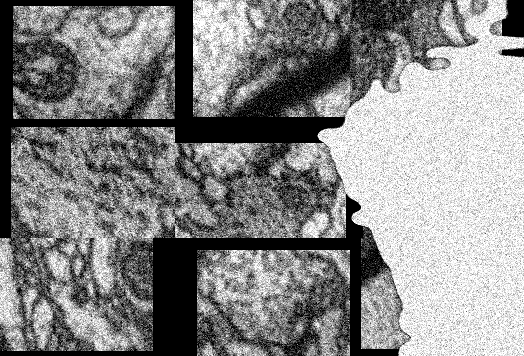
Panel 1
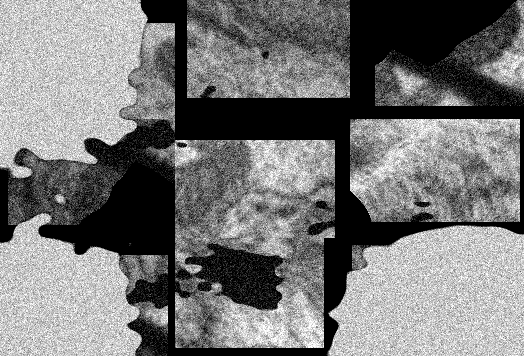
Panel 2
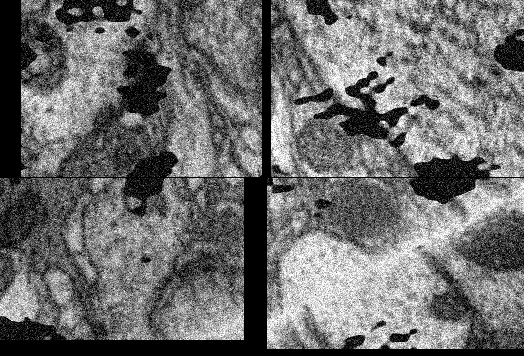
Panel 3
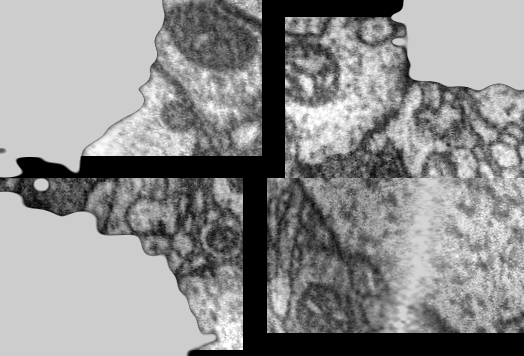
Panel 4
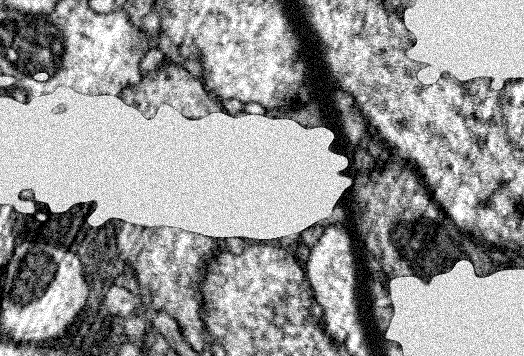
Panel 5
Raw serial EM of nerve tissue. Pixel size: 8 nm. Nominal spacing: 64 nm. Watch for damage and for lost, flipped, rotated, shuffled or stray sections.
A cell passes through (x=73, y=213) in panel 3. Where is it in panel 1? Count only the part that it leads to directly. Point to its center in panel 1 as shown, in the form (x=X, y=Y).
(x=446, y=19)

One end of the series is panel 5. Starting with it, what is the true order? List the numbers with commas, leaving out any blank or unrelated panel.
5, 2, 4, 1, 3

